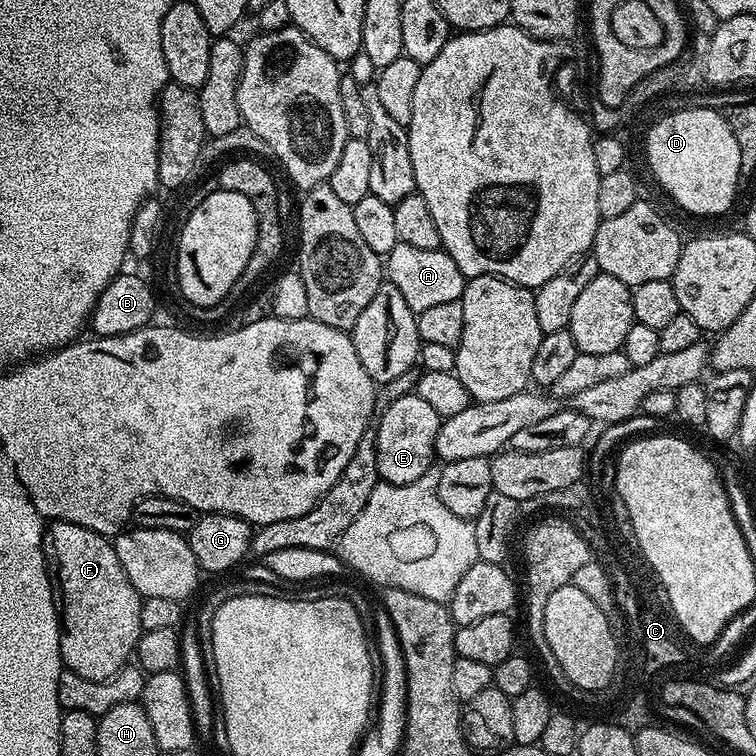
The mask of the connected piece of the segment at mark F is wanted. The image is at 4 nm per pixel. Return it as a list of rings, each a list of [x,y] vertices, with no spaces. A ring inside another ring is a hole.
[[[54,520],[44,529],[44,559],[54,573],[54,584],[62,597],[63,667],[82,678],[110,678],[110,674],[133,659],[142,631],[142,597],[130,586],[130,578],[126,578],[115,543],[94,530],[86,530],[86,526]]]

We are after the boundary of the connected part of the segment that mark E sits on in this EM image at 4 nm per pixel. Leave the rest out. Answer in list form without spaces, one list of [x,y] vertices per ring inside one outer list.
[[[415,394],[390,402],[383,411],[379,413],[374,424],[378,474],[381,481],[394,486],[406,486],[410,482],[418,482],[422,474],[433,468],[434,461],[437,459],[436,439],[442,418],[438,410],[433,410],[421,396]]]

